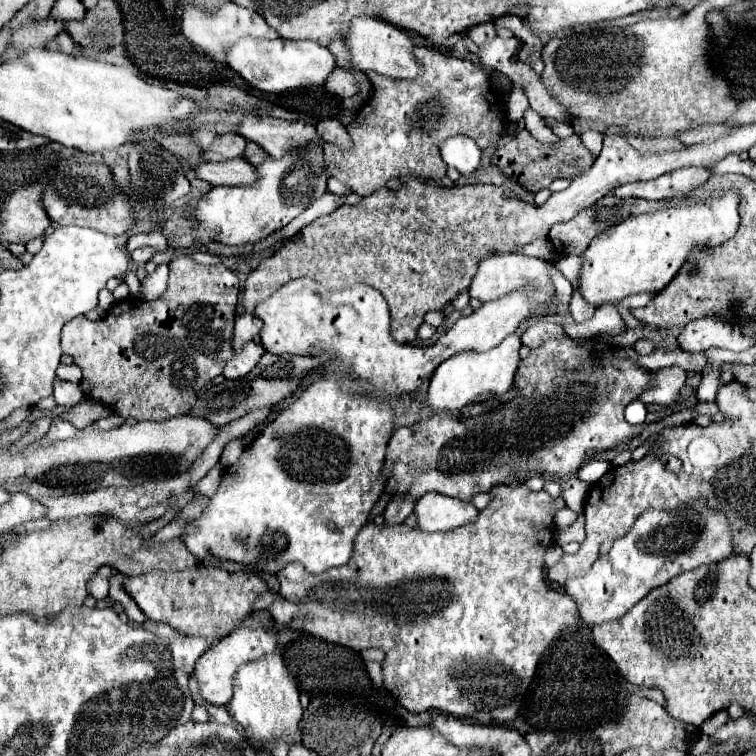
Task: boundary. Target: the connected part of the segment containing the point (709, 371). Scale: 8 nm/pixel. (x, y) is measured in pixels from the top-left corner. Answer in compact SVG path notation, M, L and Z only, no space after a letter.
M707 367L701 374L702 381L697 389L697 399L699 402L714 403L716 401L721 371L713 367Z

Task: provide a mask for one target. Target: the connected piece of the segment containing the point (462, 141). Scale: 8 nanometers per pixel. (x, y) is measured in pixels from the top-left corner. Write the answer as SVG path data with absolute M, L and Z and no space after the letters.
M452 136L442 144L440 152L442 152L442 160L448 166L456 168L462 176L468 176L468 178L478 176L482 152L480 152L480 148L476 146L476 142L472 138Z

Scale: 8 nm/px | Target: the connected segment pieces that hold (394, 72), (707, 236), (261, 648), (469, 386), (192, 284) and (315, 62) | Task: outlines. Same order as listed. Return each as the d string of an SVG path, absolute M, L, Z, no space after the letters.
M356 18L350 22L350 32L348 32L348 40L346 46L352 52L352 66L362 70L362 72L376 72L380 76L388 76L388 78L416 78L422 74L422 66L416 62L414 58L414 48L416 44L412 42L412 38L408 36L408 32L390 26L384 20L378 18Z
M736 192L706 196L704 204L686 204L688 198L690 196L680 196L682 204L678 206L632 216L596 236L580 256L578 292L582 298L592 306L602 306L618 304L622 298L640 292L660 292L686 262L692 248L718 246L736 234L740 220Z
M264 608L264 610L252 612L250 616L252 618L246 618L244 622L240 622L238 628L228 634L228 638L224 636L222 640L218 640L212 648L208 648L196 660L194 674L198 678L200 694L210 704L216 704L216 706L228 704L230 698L232 698L232 680L234 680L234 674L238 672L238 668L242 664L252 662L252 660L260 660L262 656L272 654L278 648L278 630L274 626L274 620L272 620L270 612Z
M512 334L506 340L502 340L502 344L498 344L496 348L488 350L488 352L464 352L464 354L456 354L448 360L444 360L436 372L430 378L430 386L428 386L428 394L426 394L426 402L428 406L438 412L438 410L450 410L450 412L460 412L464 406L468 404L476 404L476 402L486 402L494 396L502 396L512 388L514 382L514 374L518 368L518 350L520 350L522 342L520 336Z
M178 256L170 262L170 282L166 292L156 298L156 300L140 300L140 298L126 298L116 302L108 314L96 322L88 320L86 316L76 316L74 320L70 320L64 328L62 328L62 352L70 354L74 358L74 364L82 368L82 380L80 380L80 388L84 390L86 398L92 398L96 402L102 402L106 406L110 406L116 414L120 414L122 418L136 418L136 420L164 420L164 418L172 418L172 416L180 416L184 412L188 412L194 402L196 402L196 394L198 390L202 390L208 382L212 382L216 376L222 374L226 362L234 356L232 350L232 336L234 336L234 312L236 312L236 302L238 302L238 276L226 268L224 264L216 264L216 266L200 266L196 264L190 256Z
M242 38L232 44L226 54L226 64L234 68L250 86L280 94L296 88L316 88L326 82L326 78L336 68L336 58L326 46L318 46L312 40L262 40L262 38Z

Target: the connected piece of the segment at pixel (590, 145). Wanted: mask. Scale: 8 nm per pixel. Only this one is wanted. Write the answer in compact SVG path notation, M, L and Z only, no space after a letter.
M586 130L580 138L582 138L584 146L586 146L588 150L592 150L594 156L598 156L598 152L602 150L602 134L596 132L596 130Z

